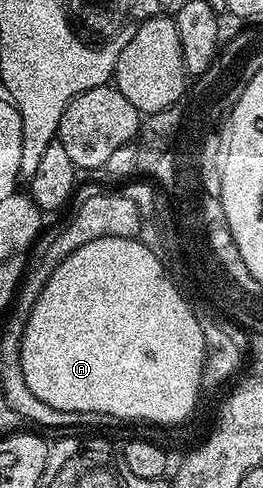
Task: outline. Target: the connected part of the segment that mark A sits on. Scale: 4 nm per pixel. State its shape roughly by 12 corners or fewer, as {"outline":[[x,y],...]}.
{"outline":[[137,238],[75,248],[36,291],[27,388],[173,428],[203,331]]}

